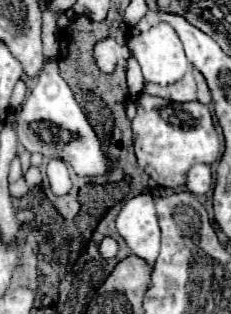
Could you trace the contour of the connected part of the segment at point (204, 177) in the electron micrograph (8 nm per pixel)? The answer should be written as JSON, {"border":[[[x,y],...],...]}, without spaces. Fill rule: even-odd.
{"border":[[[199,163],[199,165],[191,167],[191,171],[187,173],[185,187],[195,195],[203,195],[203,193],[207,193],[211,189],[211,183],[213,183],[211,167],[205,165],[205,163]]]}

